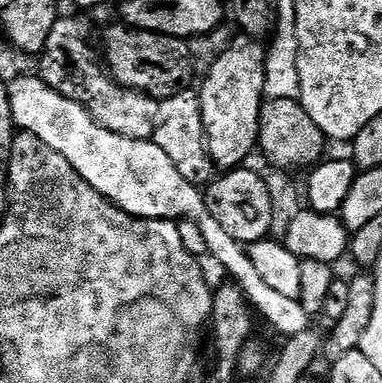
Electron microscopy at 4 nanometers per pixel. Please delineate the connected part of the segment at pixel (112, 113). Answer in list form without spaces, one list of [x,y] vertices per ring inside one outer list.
[[[58,16],[55,27],[51,27],[51,35],[47,38],[47,47],[39,55],[39,76],[47,83],[47,87],[59,91],[59,95],[83,105],[99,124],[107,127],[107,131],[123,135],[127,139],[150,140],[157,126],[158,98],[117,84],[103,68],[95,49],[94,53],[89,46],[88,23],[81,17]]]

